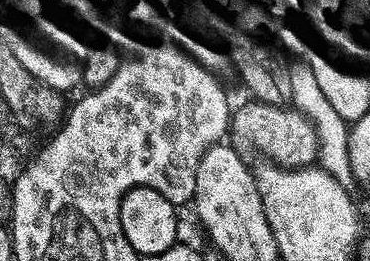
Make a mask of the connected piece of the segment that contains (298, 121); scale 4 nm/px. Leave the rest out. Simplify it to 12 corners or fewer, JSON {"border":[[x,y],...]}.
{"border":[[246,99],[228,137],[243,154],[279,169],[320,156],[299,109]]}

